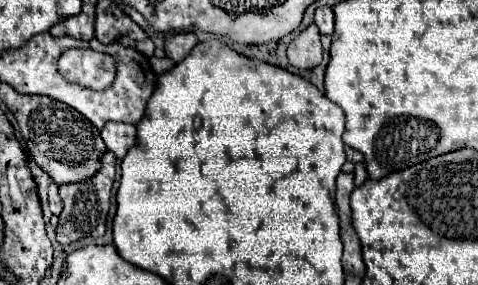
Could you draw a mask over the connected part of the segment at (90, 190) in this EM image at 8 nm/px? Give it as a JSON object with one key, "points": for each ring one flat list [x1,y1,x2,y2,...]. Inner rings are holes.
{"points":[[105,152,103,160,101,160,101,170,93,178,77,182,77,184,59,186,59,196,63,200,63,212,59,216,59,226,55,228,57,242,71,244,71,242,79,242,83,238,99,238,105,234,113,180,115,180,115,156,113,156,113,152]]}

